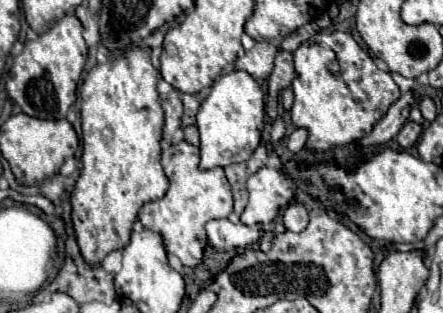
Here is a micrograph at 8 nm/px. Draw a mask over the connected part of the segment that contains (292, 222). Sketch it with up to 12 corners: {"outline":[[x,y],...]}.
{"outline":[[292,201],[282,211],[288,231],[304,231],[306,207]]}

